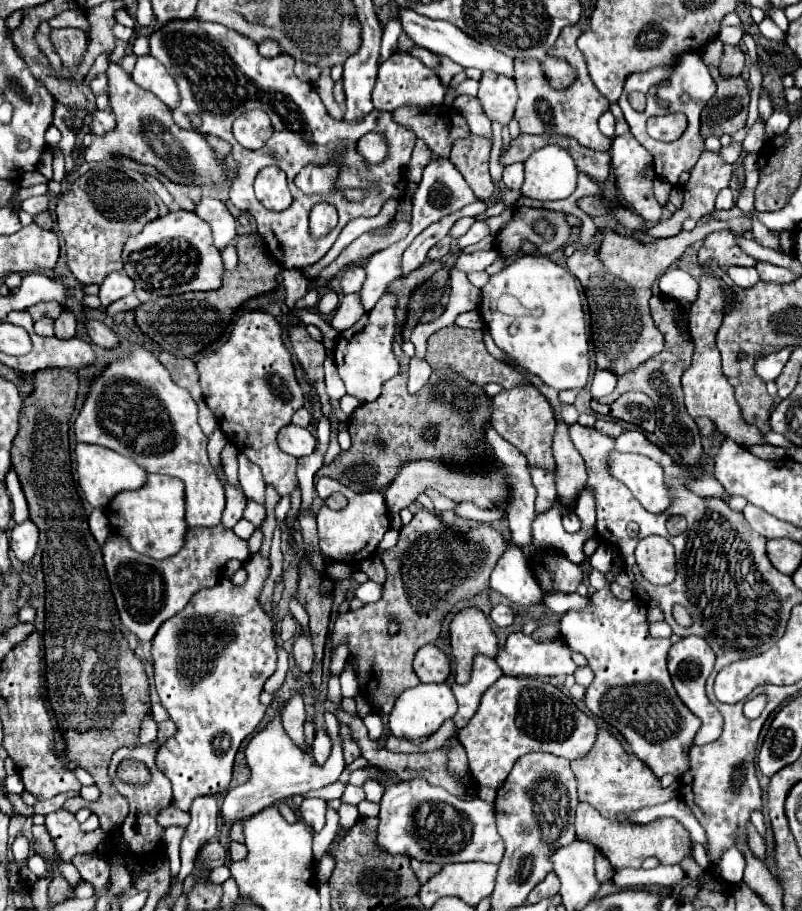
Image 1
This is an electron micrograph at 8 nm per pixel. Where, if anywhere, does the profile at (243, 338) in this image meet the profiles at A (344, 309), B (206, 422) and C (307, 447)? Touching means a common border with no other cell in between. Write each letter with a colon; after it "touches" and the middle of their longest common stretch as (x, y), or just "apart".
A: apart
B: touches (211, 410)
C: touches (279, 445)

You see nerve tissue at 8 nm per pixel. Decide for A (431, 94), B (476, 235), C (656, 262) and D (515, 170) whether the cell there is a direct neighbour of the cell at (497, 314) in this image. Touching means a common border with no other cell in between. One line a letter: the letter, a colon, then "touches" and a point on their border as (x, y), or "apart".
A: apart
B: apart
C: touches (576, 279)
D: apart

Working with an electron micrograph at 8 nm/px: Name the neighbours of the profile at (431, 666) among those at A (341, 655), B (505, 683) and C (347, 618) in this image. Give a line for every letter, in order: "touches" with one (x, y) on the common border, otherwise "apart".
A: apart
B: apart
C: touches (413, 661)

